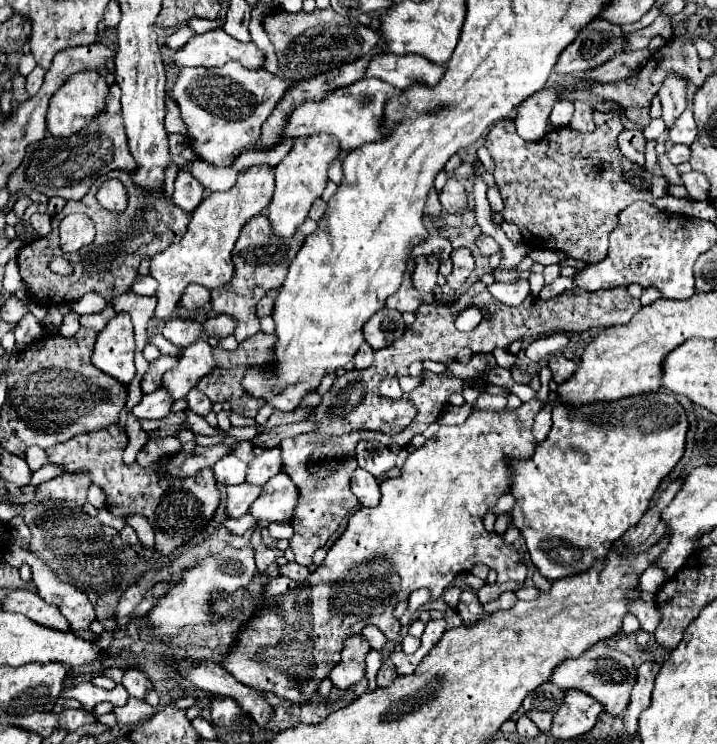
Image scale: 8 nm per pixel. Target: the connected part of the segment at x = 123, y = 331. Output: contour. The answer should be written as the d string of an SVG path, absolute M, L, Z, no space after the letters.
M119 313L97 335L95 353L91 361L105 375L121 381L121 385L129 385L131 379L135 377L133 351L135 351L133 323L127 313Z

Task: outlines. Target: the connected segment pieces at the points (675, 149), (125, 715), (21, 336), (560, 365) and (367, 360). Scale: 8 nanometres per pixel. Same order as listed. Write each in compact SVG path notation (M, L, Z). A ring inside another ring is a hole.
M673 145L669 151L667 151L667 157L671 159L673 165L679 165L679 163L685 163L689 161L689 147L687 145Z
M129 697L124 706L114 707L113 711L117 717L119 727L122 728L122 725L136 725L139 721L149 717L153 714L154 708L147 704L145 700Z
M27 313L19 323L17 323L17 327L13 329L13 333L15 333L15 339L17 339L17 347L19 349L25 349L25 347L29 347L31 343L35 343L41 335L43 335L43 325L41 325L41 321L33 315L33 313Z
M563 353L551 355L549 361L547 361L547 365L549 365L549 369L553 371L553 381L555 381L557 385L565 383L565 381L577 371L577 361L567 359Z
M363 343L363 345L359 347L353 363L355 363L357 369L365 369L365 367L371 365L371 361L373 361L373 349L369 347L369 343Z

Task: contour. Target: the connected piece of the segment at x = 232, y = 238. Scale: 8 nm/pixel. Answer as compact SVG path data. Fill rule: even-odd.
M249 167L245 173L239 175L237 183L225 193L209 193L201 205L191 213L191 221L183 239L171 245L167 251L157 253L151 257L151 277L157 279L157 309L155 319L163 321L169 319L175 311L177 303L181 301L185 287L191 283L203 285L207 289L219 289L221 285L229 283L235 269L231 261L231 251L239 239L243 225L259 215L271 201L275 189L275 175L269 167Z

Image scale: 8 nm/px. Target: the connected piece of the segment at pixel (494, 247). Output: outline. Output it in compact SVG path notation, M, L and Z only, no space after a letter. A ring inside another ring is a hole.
M481 235L481 237L477 239L477 245L479 245L481 253L483 253L483 255L487 255L487 257L499 251L499 245L495 243L495 239L493 239L493 237L487 237L487 235Z

